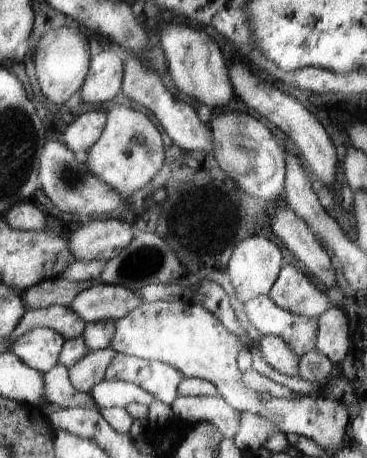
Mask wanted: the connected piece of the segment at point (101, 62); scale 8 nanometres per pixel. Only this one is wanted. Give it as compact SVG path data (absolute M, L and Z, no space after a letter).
M113 49L103 50L91 58L91 68L80 88L82 99L89 104L111 105L121 97L124 60Z

